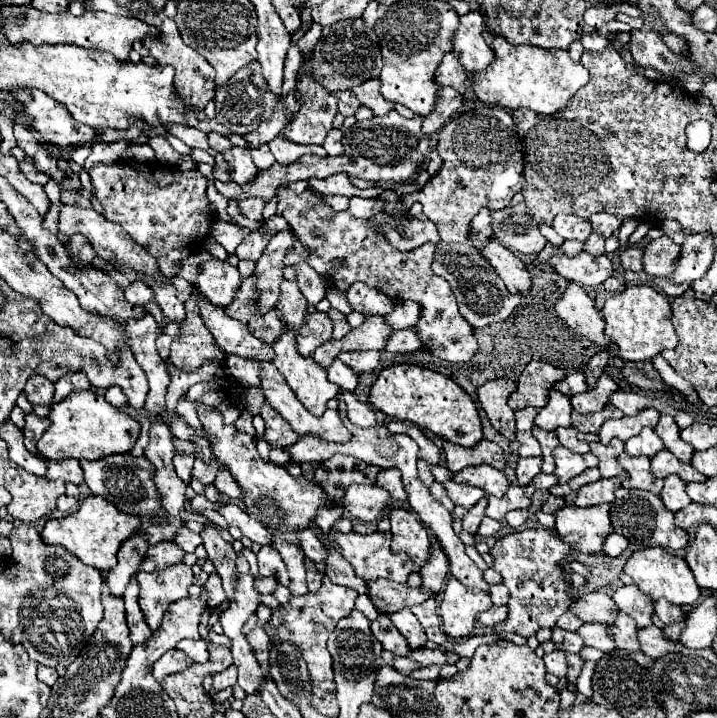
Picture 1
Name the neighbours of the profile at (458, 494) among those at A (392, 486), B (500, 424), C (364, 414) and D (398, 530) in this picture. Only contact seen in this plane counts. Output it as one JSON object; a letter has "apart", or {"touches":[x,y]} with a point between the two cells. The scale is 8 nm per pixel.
{"A":"apart","B":"apart","C":"apart","D":"apart"}

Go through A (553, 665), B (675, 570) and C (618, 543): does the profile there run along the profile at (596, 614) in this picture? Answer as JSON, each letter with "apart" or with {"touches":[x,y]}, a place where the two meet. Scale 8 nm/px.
{"A":"apart","B":"apart","C":"apart"}

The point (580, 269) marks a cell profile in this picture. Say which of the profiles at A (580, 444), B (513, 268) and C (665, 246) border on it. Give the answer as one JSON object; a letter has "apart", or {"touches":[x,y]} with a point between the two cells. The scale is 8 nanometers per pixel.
{"A":"apart","B":"apart","C":"apart"}

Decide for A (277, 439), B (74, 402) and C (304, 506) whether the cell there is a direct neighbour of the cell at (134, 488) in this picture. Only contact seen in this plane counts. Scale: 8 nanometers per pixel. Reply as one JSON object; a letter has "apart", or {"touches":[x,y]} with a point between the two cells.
{"A":"apart","B":{"touches":[106,456]},"C":"apart"}

